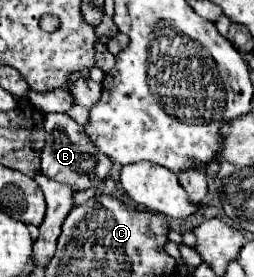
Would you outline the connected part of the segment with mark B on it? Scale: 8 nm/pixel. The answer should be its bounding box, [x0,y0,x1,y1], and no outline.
[42,114,112,190]

